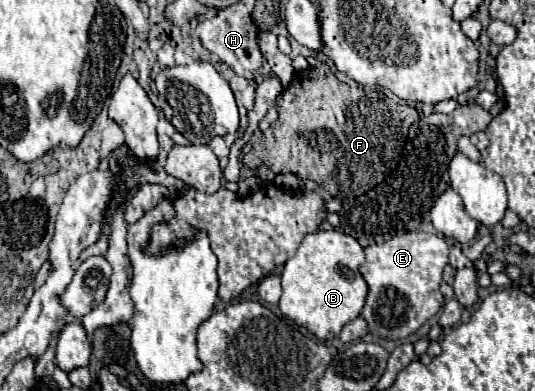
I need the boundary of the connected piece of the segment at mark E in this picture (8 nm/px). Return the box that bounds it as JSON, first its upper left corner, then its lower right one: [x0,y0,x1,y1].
[359,232,449,340]

